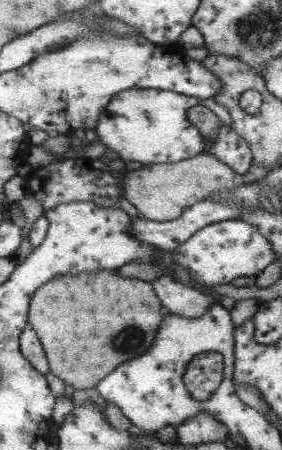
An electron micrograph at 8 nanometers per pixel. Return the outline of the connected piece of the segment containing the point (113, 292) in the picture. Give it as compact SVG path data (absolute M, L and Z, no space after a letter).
M93 270L70 276L56 276L54 280L40 286L31 300L27 322L32 324L34 332L38 334L44 346L52 374L60 376L60 380L64 380L66 385L70 384L78 390L95 388L116 366L144 354L153 345L158 328L165 317L165 310L156 296L152 282L122 277L119 271L114 272L114 270Z

